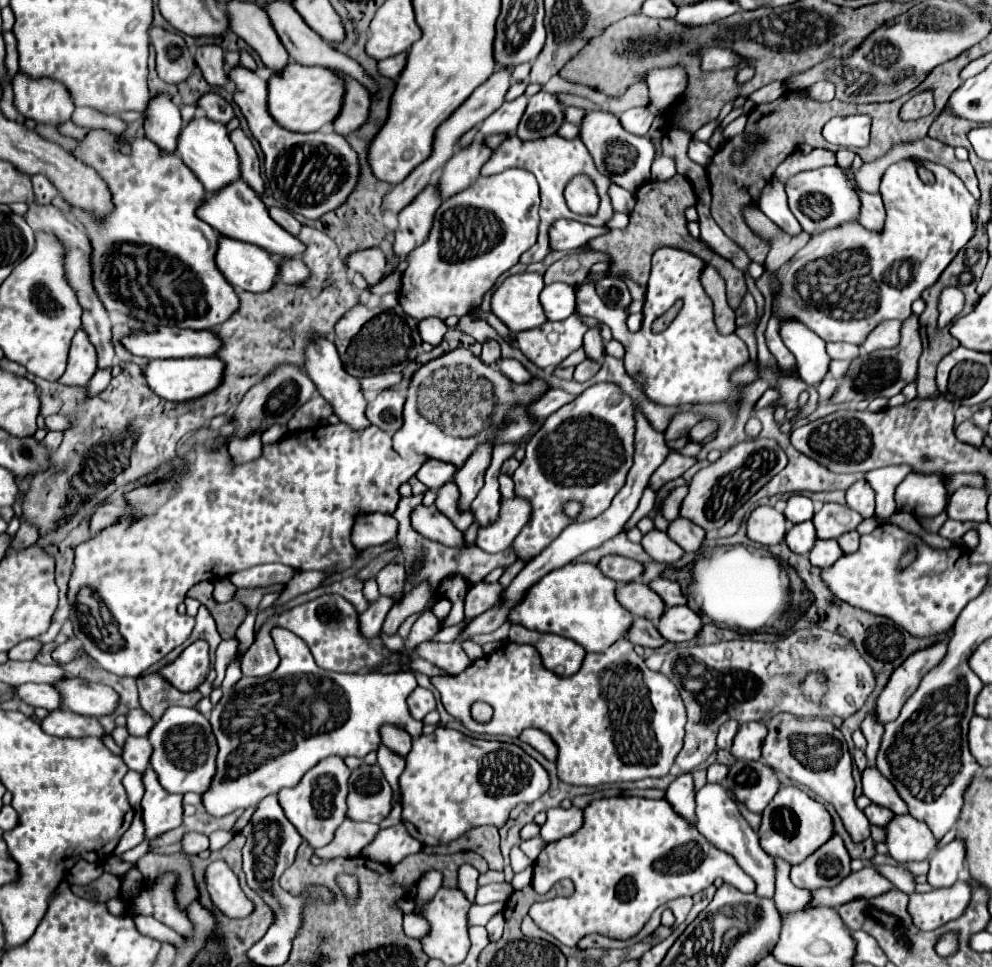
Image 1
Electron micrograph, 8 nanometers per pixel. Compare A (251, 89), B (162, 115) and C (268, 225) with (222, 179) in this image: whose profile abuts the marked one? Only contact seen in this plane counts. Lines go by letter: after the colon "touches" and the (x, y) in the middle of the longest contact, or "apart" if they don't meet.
A: apart
B: touches (178, 139)
C: touches (224, 187)

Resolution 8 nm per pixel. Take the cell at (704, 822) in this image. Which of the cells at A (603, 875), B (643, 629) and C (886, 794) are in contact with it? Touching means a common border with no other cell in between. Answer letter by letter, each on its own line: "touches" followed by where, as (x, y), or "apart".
A: touches (728, 854)
B: apart
C: apart

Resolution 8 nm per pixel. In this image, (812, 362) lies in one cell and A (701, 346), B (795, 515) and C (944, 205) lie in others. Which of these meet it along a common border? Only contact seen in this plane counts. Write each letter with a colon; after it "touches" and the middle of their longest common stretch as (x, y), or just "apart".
A: apart
B: apart
C: touches (787, 347)

